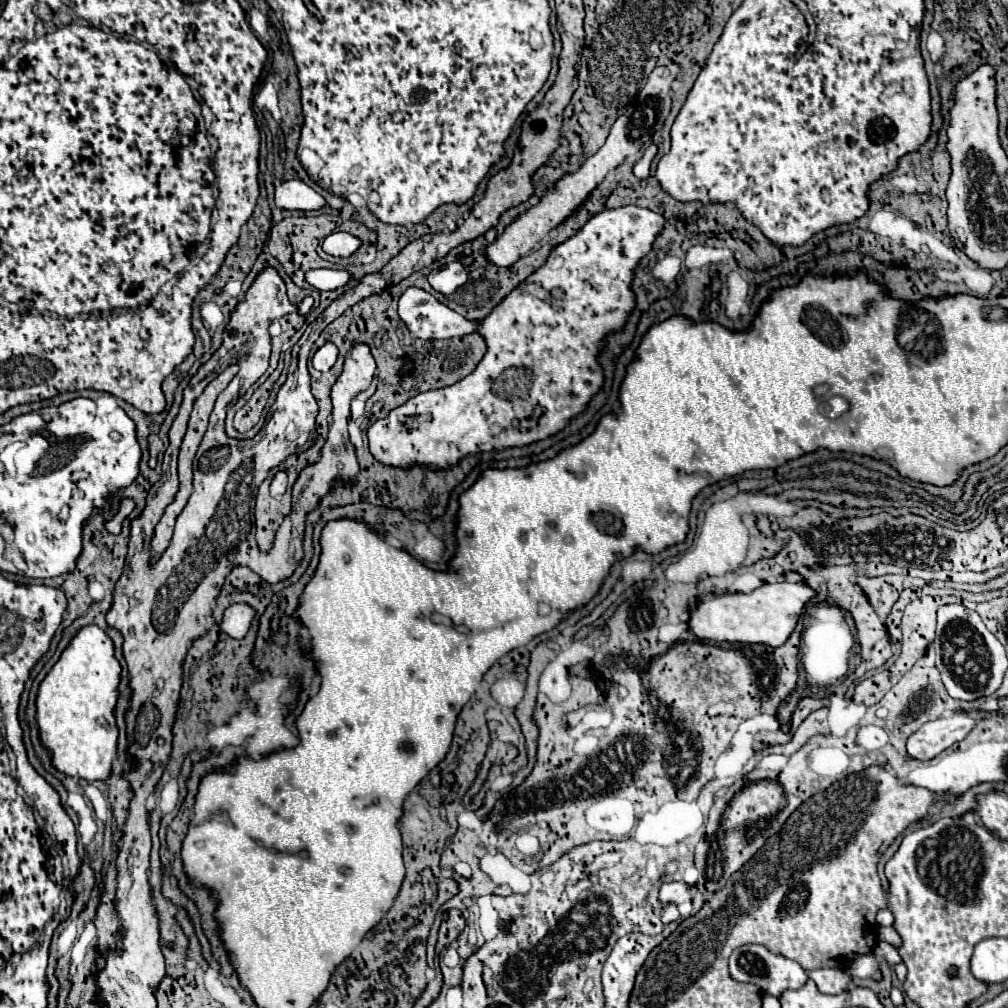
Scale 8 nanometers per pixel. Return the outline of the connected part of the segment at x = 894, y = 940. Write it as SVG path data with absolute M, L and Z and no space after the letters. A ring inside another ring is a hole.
M879 927L877 929L877 937L883 939L883 941L887 941L887 943L891 943L893 947L901 945L901 939L899 939L899 935L897 935L897 931L893 927Z

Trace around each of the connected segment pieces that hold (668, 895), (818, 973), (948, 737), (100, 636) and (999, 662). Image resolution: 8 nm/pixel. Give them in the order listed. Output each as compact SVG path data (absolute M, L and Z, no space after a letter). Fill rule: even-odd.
M669 881L663 883L659 889L659 899L661 903L683 903L687 899L691 899L691 885L681 883L681 881Z
M815 969L807 971L807 977L817 983L821 993L831 993L831 995L845 991L845 987L849 987L851 983L849 973L841 969Z
M953 713L951 717L929 721L907 739L907 755L911 759L931 761L947 747L963 741L967 733L985 717L985 713L975 717L969 717L967 713Z
M85 625L69 641L59 661L39 683L35 719L41 745L51 753L51 765L75 779L107 779L117 753L113 707L117 701L121 665L113 657L113 641L97 627Z
M949 603L939 607L935 651L937 669L941 671L945 689L955 699L971 701L995 693L1007 671L1007 655L999 639L985 627L985 623L975 611L963 607L961 603ZM977 635L981 635L983 643L977 641Z

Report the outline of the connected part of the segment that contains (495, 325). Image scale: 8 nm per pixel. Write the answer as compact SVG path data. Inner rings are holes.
M637 205L605 209L593 215L573 237L557 245L547 257L547 261L527 281L523 281L509 295L505 295L503 301L495 305L493 311L481 321L465 319L463 315L451 311L447 305L439 303L433 295L427 295L427 291L419 287L409 287L399 299L399 317L415 337L443 339L443 337L479 333L487 343L487 353L479 361L475 371L469 373L465 379L457 381L451 387L419 393L417 397L409 399L405 405L393 409L385 419L375 421L367 431L369 449L373 457L393 467L409 467L413 463L421 463L437 469L437 467L455 465L467 453L527 445L563 429L571 417L583 411L583 407L567 407L567 403L575 403L571 399L579 395L591 395L591 393L595 395L603 385L603 373L601 367L597 365L597 353L601 351L601 341L609 331L621 329L627 315L631 313L635 305L633 291L629 289L633 279L633 269L637 261L649 253L655 235L663 227L663 221L665 219L659 213L653 213ZM577 367L587 367L585 371L587 385L583 383L579 385L577 373L583 373L583 369ZM507 369L525 369L531 375L529 389L525 391L523 397L521 395L501 397L493 389L495 381ZM537 407L541 407L543 413L537 419L535 427L517 427L517 423L529 419Z

